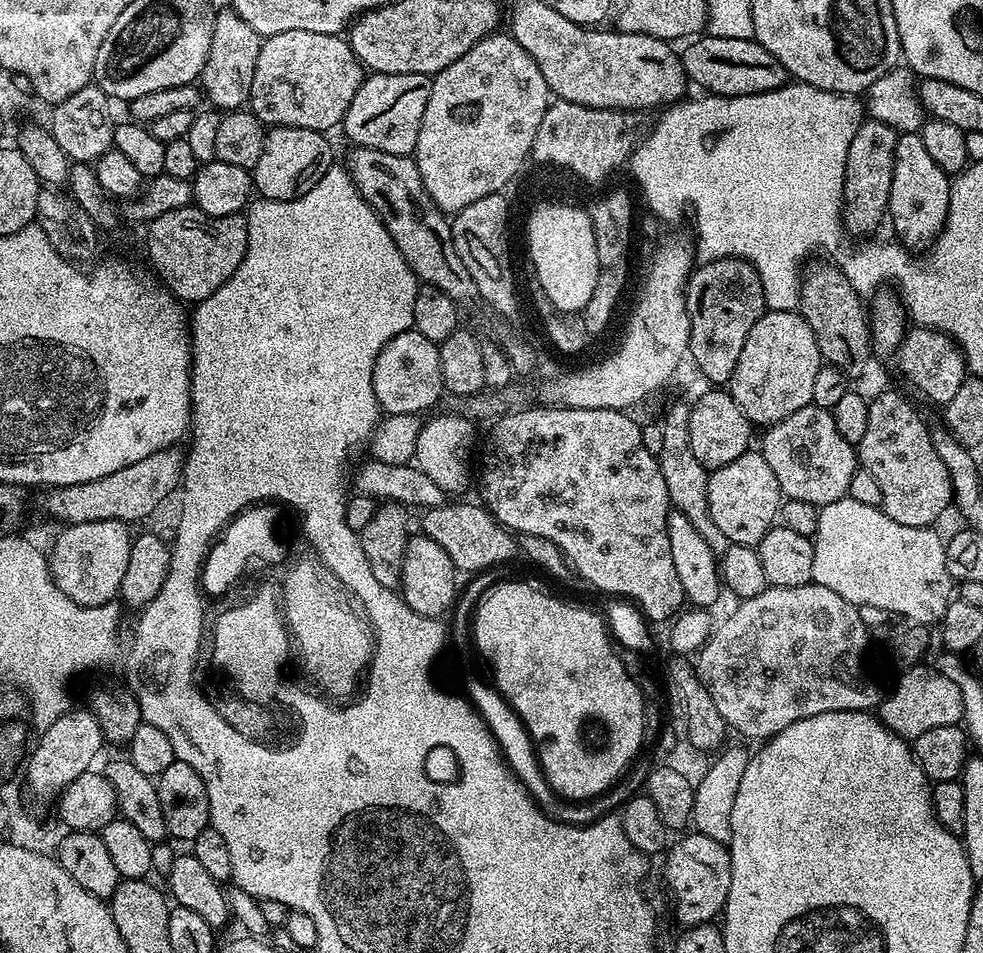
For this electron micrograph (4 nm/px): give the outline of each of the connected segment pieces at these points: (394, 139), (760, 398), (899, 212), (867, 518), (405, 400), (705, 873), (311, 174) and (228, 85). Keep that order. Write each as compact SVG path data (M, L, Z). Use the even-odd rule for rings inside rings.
M375 74L365 75L350 110L346 110L342 129L357 148L382 150L395 156L412 156L418 142L419 127L430 99L432 76L414 74Z
M765 311L746 334L746 346L742 346L738 366L734 366L730 394L749 422L771 426L812 403L814 377L821 366L814 334L799 311Z
M906 132L896 137L896 145L894 146L894 158L892 166L892 181L890 182L890 198L888 199L887 219L892 219L892 228L897 232L899 243L905 246L913 246L912 244L924 244L935 240L936 235L944 228L944 222L948 217L948 207L950 206L950 194L952 193L952 185L950 183L949 173L942 170L942 166L938 166L938 162L934 162L934 158L930 158L930 154L926 151L926 145L922 142L922 138L915 132Z
M850 499L819 509L814 535L812 579L857 606L876 606L884 614L897 612L913 624L935 625L954 596L954 581L946 570L946 544L935 527L915 528L894 522L883 508Z
M409 330L390 338L374 362L374 394L381 409L389 416L398 414L424 414L445 395L437 341L422 338L422 334Z
M695 830L684 835L688 834L689 836L682 837L676 845L673 843L663 857L664 880L668 883L668 892L672 895L672 908L676 911L676 920L680 926L715 921L726 906L732 877L732 853L728 844L718 842Z
M298 126L269 127L264 137L262 158L258 158L250 172L255 191L266 200L293 200L314 190L334 164L328 138L325 133Z
M231 7L219 9L214 18L214 34L210 42L210 54L206 54L204 68L198 81L203 95L213 109L240 110L247 105L250 86L254 86L254 65L258 63L258 50L262 37L248 25Z

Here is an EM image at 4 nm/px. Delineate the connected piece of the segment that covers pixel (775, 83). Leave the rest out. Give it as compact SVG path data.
M709 34L693 39L692 44L682 52L684 72L689 81L696 84L705 93L714 96L753 96L769 92L789 83L790 77L787 70L756 41L746 38L720 38Z

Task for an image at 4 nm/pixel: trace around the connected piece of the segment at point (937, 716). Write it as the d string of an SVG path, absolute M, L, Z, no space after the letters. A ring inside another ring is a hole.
M919 662L903 669L892 690L881 699L878 716L887 728L907 740L937 726L960 724L963 721L962 694L958 686L944 678L933 665Z

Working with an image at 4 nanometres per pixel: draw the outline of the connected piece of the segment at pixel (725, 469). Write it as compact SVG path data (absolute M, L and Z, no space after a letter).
M760 450L743 452L734 462L715 469L708 478L710 518L714 518L714 526L726 534L729 544L759 545L760 539L777 523L780 500L778 478L774 478L774 470L770 470Z

